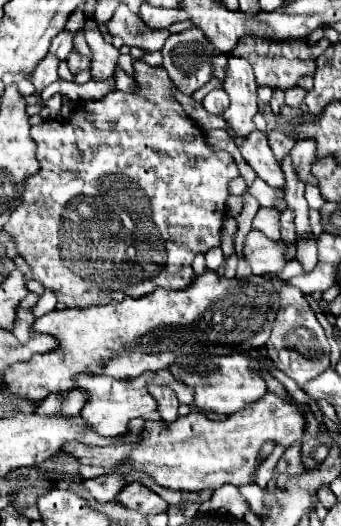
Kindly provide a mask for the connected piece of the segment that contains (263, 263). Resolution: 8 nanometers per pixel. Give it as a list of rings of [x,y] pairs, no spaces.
[[[250,230],[246,236],[242,256],[256,276],[262,276],[264,272],[280,272],[286,264],[284,242],[272,242],[258,230]]]

